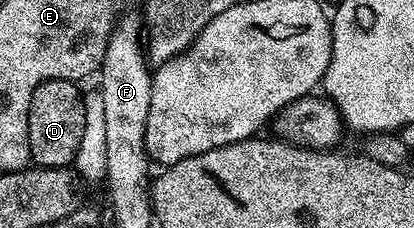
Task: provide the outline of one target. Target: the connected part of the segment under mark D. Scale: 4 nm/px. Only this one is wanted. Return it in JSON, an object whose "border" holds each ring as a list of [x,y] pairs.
{"border":[[[46,80],[34,88],[28,106],[28,143],[32,162],[37,167],[68,168],[75,163],[86,125],[86,110],[81,87],[70,80]]]}

